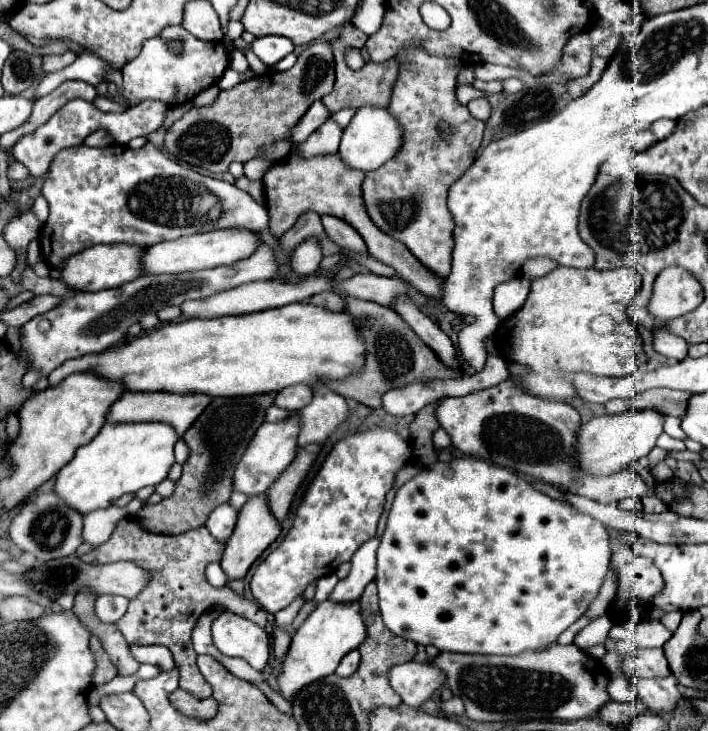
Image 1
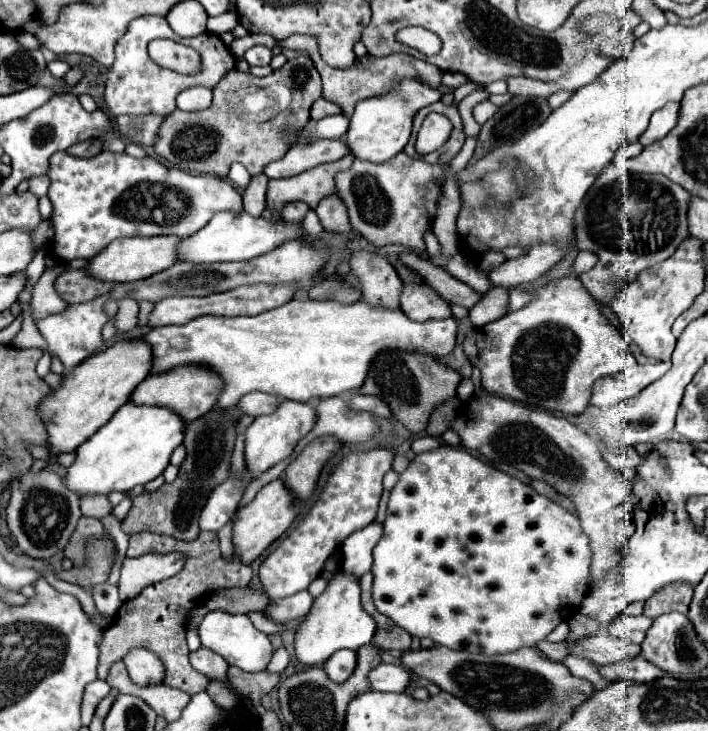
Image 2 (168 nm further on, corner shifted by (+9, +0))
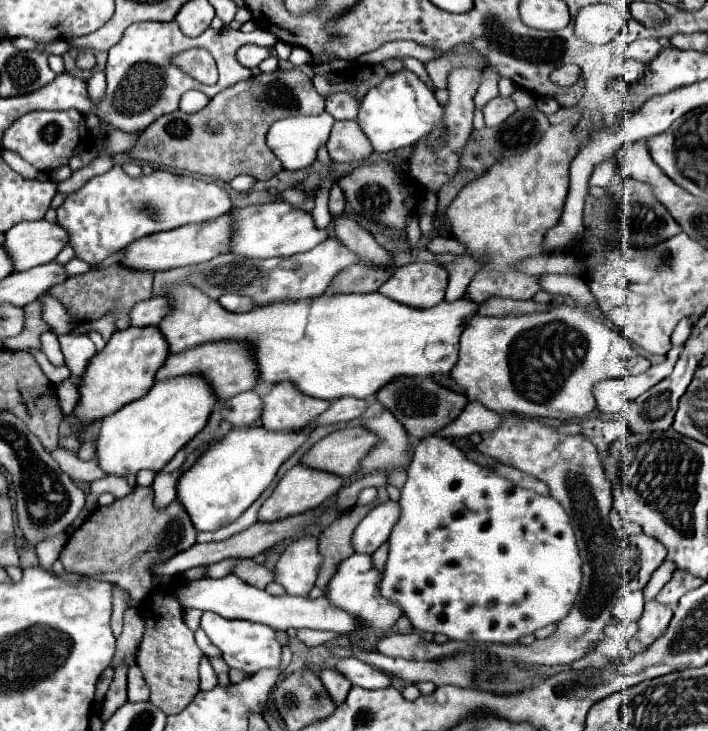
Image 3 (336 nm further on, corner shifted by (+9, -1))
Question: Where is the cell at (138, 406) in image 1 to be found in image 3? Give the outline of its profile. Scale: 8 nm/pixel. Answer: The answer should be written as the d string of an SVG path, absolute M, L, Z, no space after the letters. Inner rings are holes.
M209 343L207 347L195 347L195 351L183 351L183 355L169 355L165 365L157 371L157 381L165 381L181 375L201 375L217 401L223 403L237 393L249 391L255 387L255 363L251 363L251 355L243 351L243 347L235 347L235 343Z

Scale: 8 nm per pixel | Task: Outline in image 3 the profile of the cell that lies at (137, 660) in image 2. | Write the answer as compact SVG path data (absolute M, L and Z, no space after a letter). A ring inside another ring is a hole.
M137 665L129 667L127 673L127 691L129 691L129 701L147 701L149 699L149 687L145 683L143 673L139 671Z

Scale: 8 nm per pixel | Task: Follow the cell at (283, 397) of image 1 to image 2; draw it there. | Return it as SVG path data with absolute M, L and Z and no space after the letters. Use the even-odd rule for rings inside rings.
M251 392L247 396L243 396L237 404L237 408L247 414L247 416L261 416L261 414L271 414L277 406L279 406L281 398L279 396L271 396L265 392Z

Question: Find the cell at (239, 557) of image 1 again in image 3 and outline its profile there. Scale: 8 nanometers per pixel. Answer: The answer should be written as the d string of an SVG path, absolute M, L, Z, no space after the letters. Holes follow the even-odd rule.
M295 465L291 467L281 481L275 485L273 493L269 495L269 499L261 505L259 509L259 523L275 523L293 515L301 515L309 509L319 507L327 497L335 495L343 485L343 479L337 475L327 475L323 471L315 471L315 469L307 469L303 465Z

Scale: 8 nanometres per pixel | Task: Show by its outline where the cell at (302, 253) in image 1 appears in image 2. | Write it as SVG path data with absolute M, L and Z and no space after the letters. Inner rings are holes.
M313 210L307 212L307 216L303 220L303 228L305 228L305 234L307 234L309 240L315 240L319 236L319 232L323 230L323 226L321 226L321 222L319 222L319 218Z

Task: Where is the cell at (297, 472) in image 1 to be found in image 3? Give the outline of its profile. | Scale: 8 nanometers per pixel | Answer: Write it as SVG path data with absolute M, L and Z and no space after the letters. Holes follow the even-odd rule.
M363 427L339 429L315 443L303 455L301 465L347 479L359 469L359 461L375 443L377 439Z

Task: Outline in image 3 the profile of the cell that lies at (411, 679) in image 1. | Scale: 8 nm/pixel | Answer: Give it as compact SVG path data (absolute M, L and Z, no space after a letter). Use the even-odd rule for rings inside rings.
M353 657L341 659L335 669L341 671L353 685L363 687L363 689L387 689L387 687L391 687L389 673L375 669L359 659L353 659Z

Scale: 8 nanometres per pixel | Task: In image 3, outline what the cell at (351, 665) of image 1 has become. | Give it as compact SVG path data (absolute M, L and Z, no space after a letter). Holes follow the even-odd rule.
M321 669L319 677L321 677L323 685L327 687L329 695L335 699L335 703L341 705L351 689L351 683L345 679L345 675L341 675L337 669Z

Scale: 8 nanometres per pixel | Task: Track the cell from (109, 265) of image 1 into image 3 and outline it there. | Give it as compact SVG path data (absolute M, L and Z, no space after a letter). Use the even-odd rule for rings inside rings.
M221 215L219 219L213 219L211 223L199 223L191 227L179 227L175 231L153 233L153 235L141 237L125 249L125 255L119 261L119 265L127 269L135 269L135 271L167 271L173 265L165 265L165 263L189 263L189 265L205 263L219 253L227 253L229 237L231 237L231 217Z

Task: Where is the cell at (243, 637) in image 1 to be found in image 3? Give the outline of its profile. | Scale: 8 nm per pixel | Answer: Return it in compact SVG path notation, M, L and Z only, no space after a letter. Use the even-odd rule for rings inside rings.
M203 613L201 617L201 629L207 633L211 643L221 649L223 661L233 667L241 669L245 673L255 673L263 667L279 667L281 663L281 643L275 637L275 631L261 623L251 623L243 619L225 619L217 613Z

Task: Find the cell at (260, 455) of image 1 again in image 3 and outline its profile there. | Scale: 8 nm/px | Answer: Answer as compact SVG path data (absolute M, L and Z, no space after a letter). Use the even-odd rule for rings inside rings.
M281 383L263 395L261 425L267 431L301 431L311 425L327 407L329 401L299 395L293 387Z

